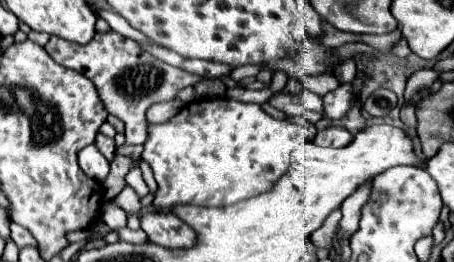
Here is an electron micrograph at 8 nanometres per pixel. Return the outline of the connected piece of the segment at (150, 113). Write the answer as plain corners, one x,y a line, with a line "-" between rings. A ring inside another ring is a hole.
167,100
163,104
153,104
149,110
147,110
147,120
153,122
153,124
161,124
161,122
167,122
169,118
173,118
179,110
181,110
183,102
181,100

